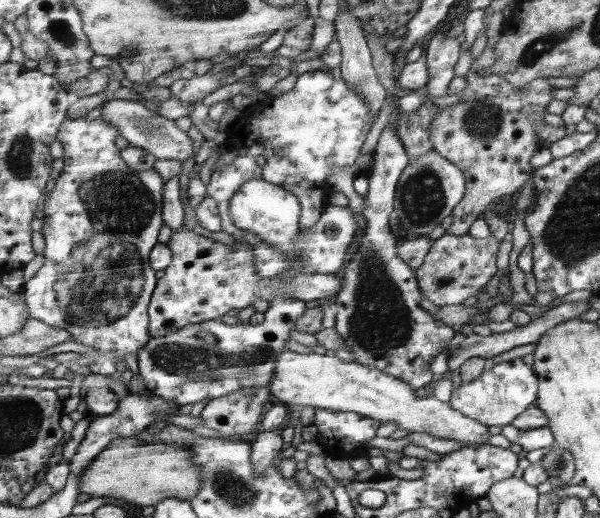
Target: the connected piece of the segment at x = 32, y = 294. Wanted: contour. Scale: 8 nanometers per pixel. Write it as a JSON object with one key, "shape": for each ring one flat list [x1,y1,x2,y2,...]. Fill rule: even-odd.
{"shape":[[84,115,84,117,76,117,76,119,74,117,72,119,70,117,64,119,57,139,64,146,64,155,62,157,64,159,64,168,56,180,52,193,46,196,49,200,45,203,41,217,44,222,42,236,44,235,46,242,46,249,43,254,44,263,34,277,23,285,22,290,23,300,30,316,47,323,50,327,67,329,68,333,72,335,71,339,82,343,82,345,94,347,101,355,109,351,115,351,116,370,122,375,127,370,126,365,124,365,125,357,138,353,152,338,149,334,150,316,147,311,149,310,157,279,155,269,151,268,150,253,158,244,158,231,160,231,160,227,164,223,162,221,162,215,160,215,160,209,163,209,163,189,165,182,163,181,163,176,154,170,154,167,152,167,152,170,145,171,136,171,135,168,129,167,126,161,123,160,123,157,120,155,120,149,116,147,116,143,114,142,118,135,120,133,116,131,116,127,108,125,106,121,102,121,100,118,90,121,87,115]]}

